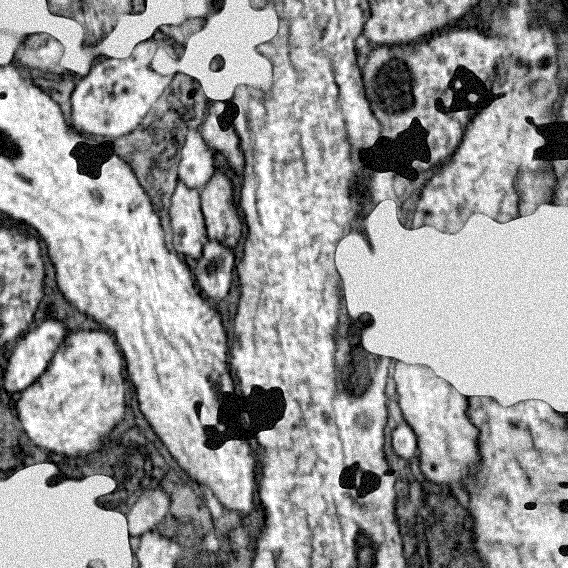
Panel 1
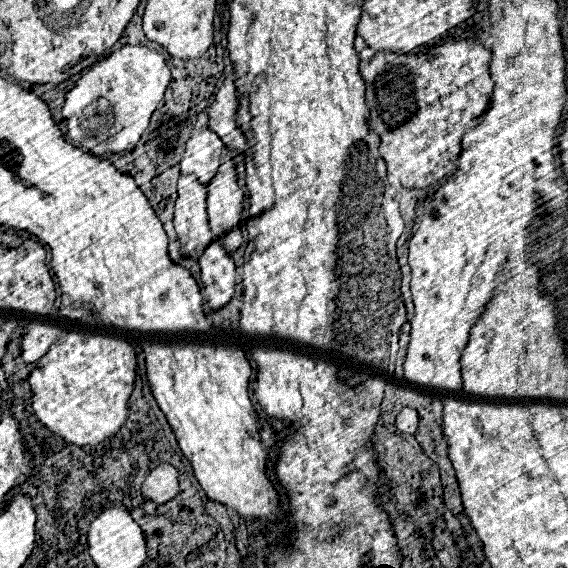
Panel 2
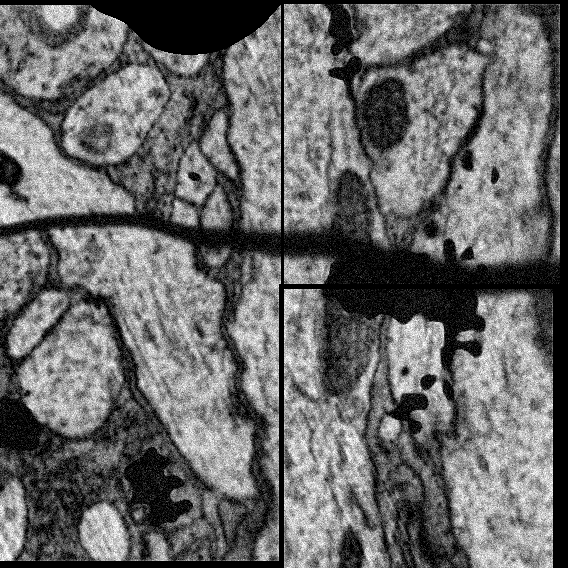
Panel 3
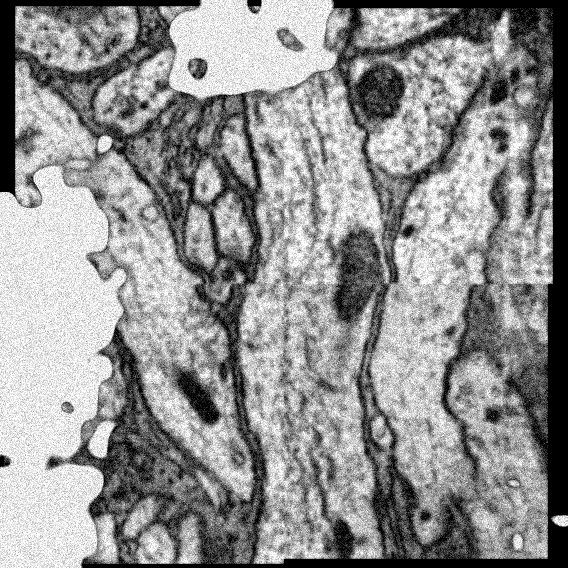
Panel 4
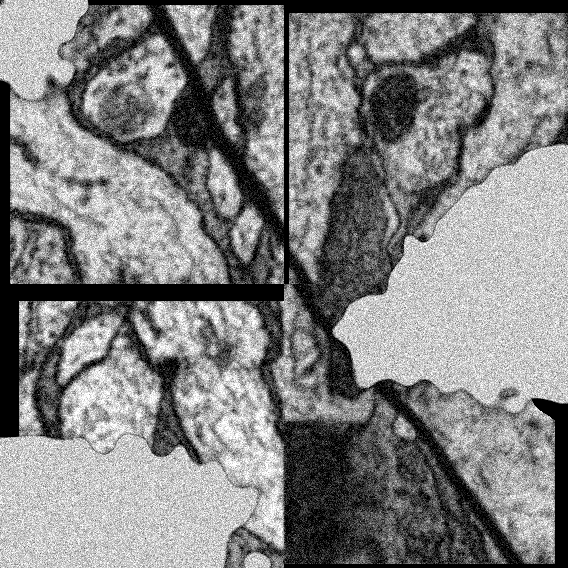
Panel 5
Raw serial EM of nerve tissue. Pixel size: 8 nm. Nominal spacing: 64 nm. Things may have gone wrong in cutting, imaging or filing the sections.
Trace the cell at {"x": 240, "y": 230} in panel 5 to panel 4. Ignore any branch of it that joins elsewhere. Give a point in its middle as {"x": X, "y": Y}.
{"x": 229, "y": 279}

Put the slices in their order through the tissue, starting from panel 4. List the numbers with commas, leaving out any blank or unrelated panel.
4, 1, 3, 2, 5

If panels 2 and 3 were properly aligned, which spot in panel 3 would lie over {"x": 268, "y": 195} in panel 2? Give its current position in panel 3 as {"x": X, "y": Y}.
{"x": 265, "y": 214}

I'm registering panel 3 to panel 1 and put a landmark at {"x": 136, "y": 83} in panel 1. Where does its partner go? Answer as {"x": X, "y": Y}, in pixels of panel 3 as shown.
{"x": 131, "y": 108}

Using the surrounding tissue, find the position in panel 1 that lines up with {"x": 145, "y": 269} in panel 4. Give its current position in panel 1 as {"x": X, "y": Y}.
{"x": 130, "y": 263}

